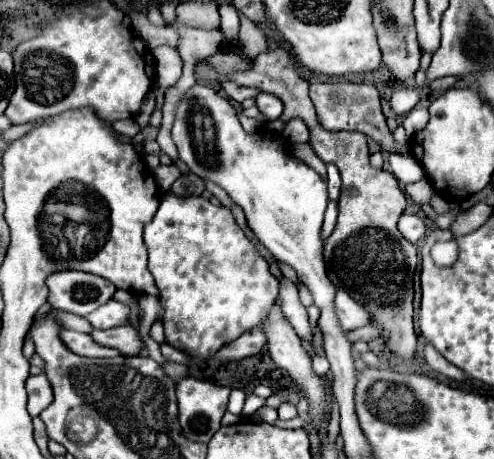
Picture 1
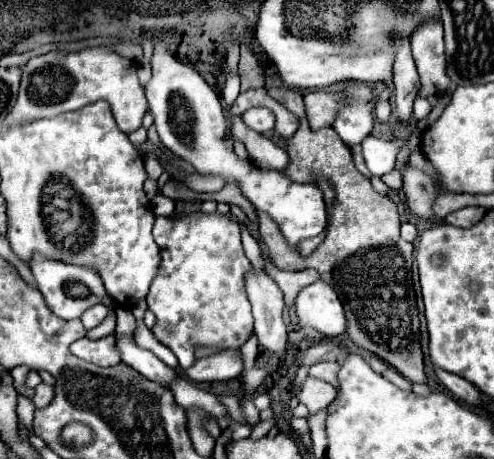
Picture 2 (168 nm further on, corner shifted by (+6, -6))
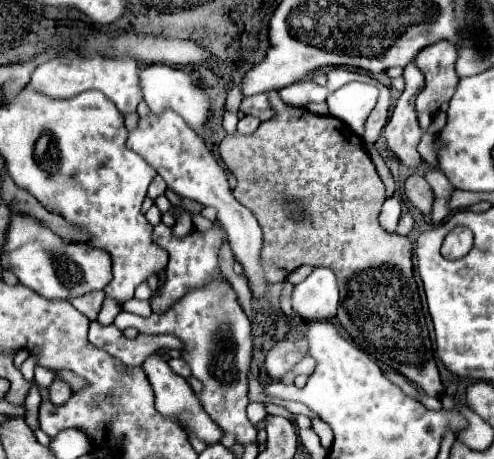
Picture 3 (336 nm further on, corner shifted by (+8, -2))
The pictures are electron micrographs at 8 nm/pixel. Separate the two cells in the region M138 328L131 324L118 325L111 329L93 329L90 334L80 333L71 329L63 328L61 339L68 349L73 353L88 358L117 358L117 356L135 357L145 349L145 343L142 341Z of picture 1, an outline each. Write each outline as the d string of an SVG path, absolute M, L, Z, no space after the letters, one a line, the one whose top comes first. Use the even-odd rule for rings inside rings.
M131 324L118 325L111 329L93 329L90 336L95 338L96 342L105 347L112 347L120 351L121 356L135 357L145 349L145 343L142 341L138 328Z
M63 328L61 339L73 353L88 358L117 358L120 351L112 347L105 347L95 341L89 334L80 333L71 329Z

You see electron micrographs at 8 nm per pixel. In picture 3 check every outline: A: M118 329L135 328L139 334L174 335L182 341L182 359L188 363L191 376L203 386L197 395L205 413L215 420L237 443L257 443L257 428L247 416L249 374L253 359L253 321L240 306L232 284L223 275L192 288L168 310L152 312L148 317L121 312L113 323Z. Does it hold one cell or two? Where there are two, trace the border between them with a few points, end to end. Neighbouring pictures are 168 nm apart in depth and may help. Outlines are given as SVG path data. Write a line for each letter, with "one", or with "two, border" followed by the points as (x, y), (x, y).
A: one

